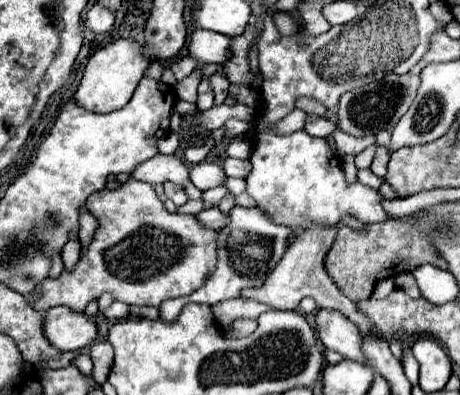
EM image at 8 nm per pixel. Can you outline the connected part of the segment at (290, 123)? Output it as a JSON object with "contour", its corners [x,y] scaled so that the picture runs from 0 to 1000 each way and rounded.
{"contour":[[[643,273],[635,289],[626,289],[617,304],[609,304],[609,309],[600,314],[600,329],[613,334],[613,339],[630,339],[630,334],[657,329],[661,314],[665,314],[665,299],[670,299],[670,289],[665,289],[661,278],[648,278],[648,273]]]}

